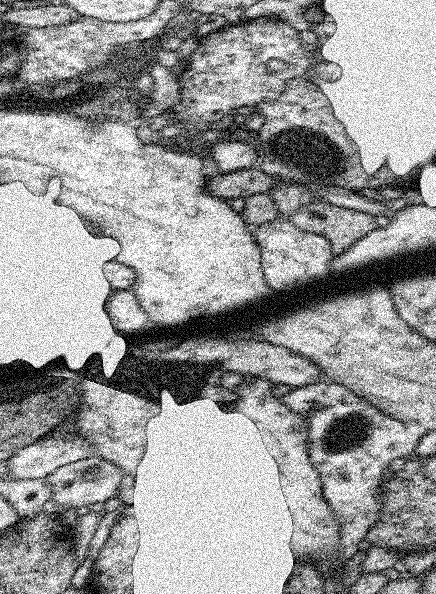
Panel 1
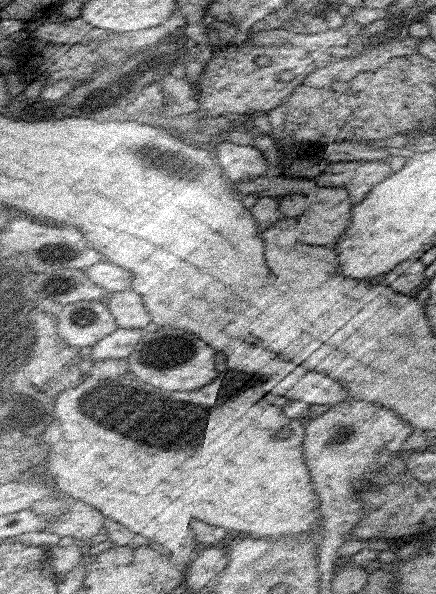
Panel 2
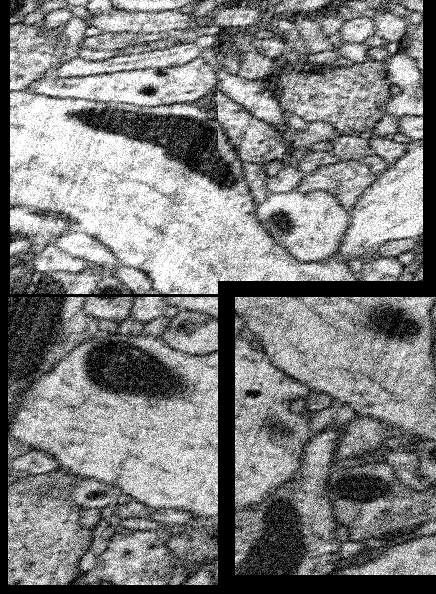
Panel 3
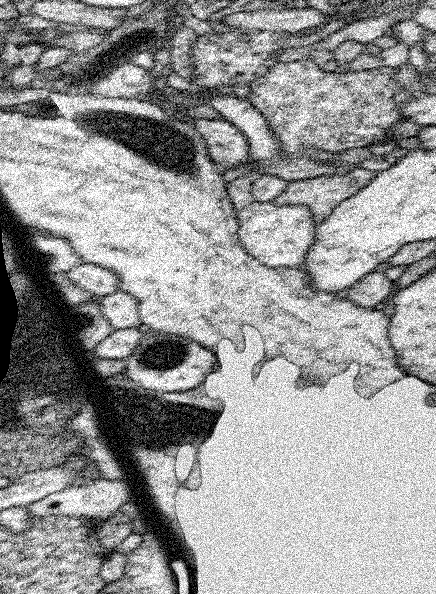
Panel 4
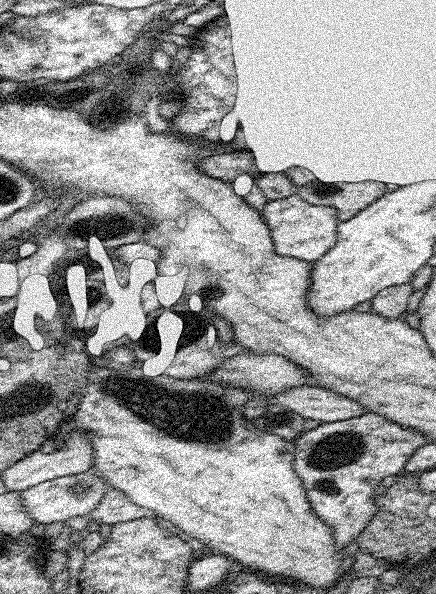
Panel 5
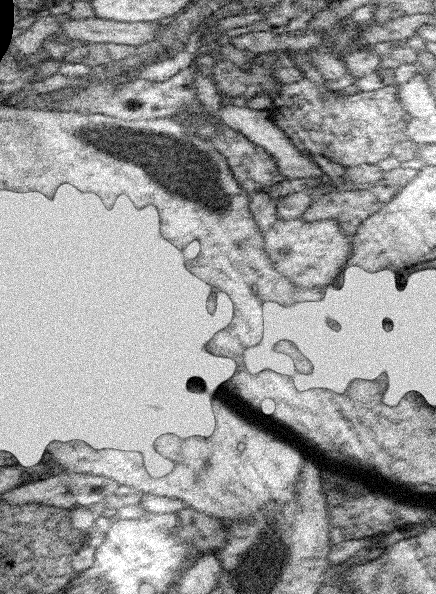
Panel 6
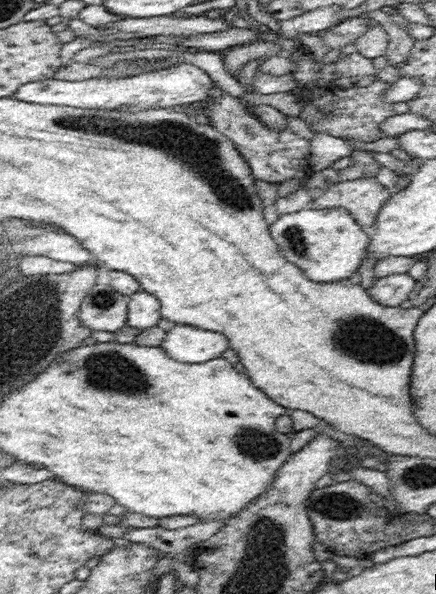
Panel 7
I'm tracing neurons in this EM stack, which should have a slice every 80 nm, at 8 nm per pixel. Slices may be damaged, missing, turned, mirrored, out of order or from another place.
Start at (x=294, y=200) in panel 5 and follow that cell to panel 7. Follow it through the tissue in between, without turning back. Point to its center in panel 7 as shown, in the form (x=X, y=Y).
(x=329, y=245)

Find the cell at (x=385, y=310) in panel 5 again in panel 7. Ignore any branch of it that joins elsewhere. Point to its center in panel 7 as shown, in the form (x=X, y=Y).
(x=391, y=291)

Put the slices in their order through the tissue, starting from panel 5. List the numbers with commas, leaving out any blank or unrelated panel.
5, 1, 2, 4, 6, 3, 7

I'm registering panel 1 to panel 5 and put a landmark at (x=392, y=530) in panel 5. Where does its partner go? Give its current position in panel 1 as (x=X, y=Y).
(x=408, y=517)

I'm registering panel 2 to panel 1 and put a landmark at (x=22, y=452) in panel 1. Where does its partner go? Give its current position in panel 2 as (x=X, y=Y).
(x=0, y=487)

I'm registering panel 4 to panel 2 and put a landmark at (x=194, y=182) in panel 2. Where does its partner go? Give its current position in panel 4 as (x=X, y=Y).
(x=174, y=159)

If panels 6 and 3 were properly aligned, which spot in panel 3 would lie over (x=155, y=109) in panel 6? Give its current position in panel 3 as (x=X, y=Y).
(x=170, y=93)

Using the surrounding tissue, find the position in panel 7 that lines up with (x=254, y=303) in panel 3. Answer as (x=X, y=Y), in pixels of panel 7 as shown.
(x=237, y=322)

